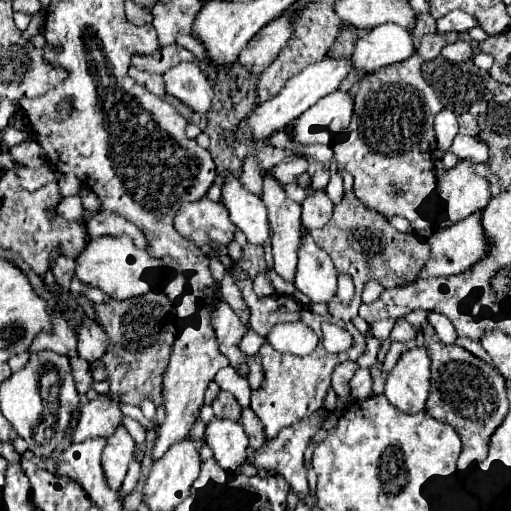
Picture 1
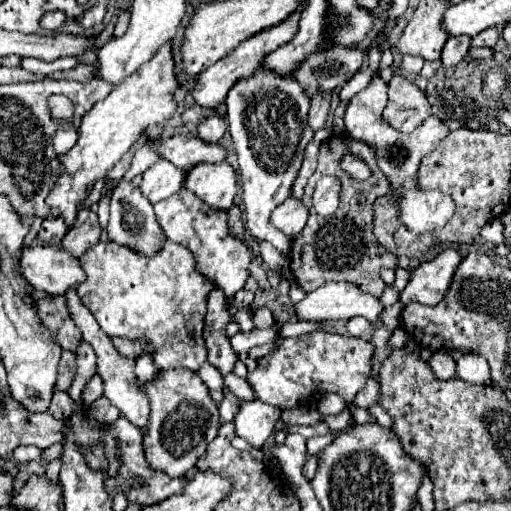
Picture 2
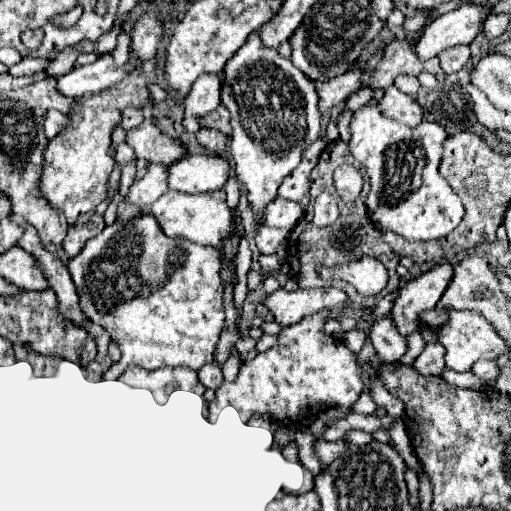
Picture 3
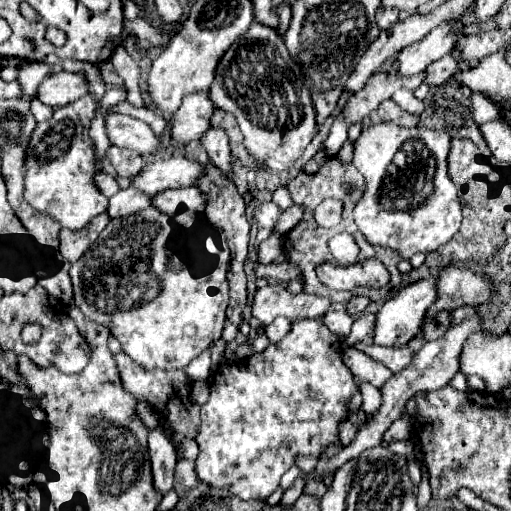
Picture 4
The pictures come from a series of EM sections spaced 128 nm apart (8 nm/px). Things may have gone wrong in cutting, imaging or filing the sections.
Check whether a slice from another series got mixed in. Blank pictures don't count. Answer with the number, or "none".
none

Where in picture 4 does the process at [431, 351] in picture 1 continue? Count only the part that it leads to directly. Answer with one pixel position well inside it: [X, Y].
[470, 440]

